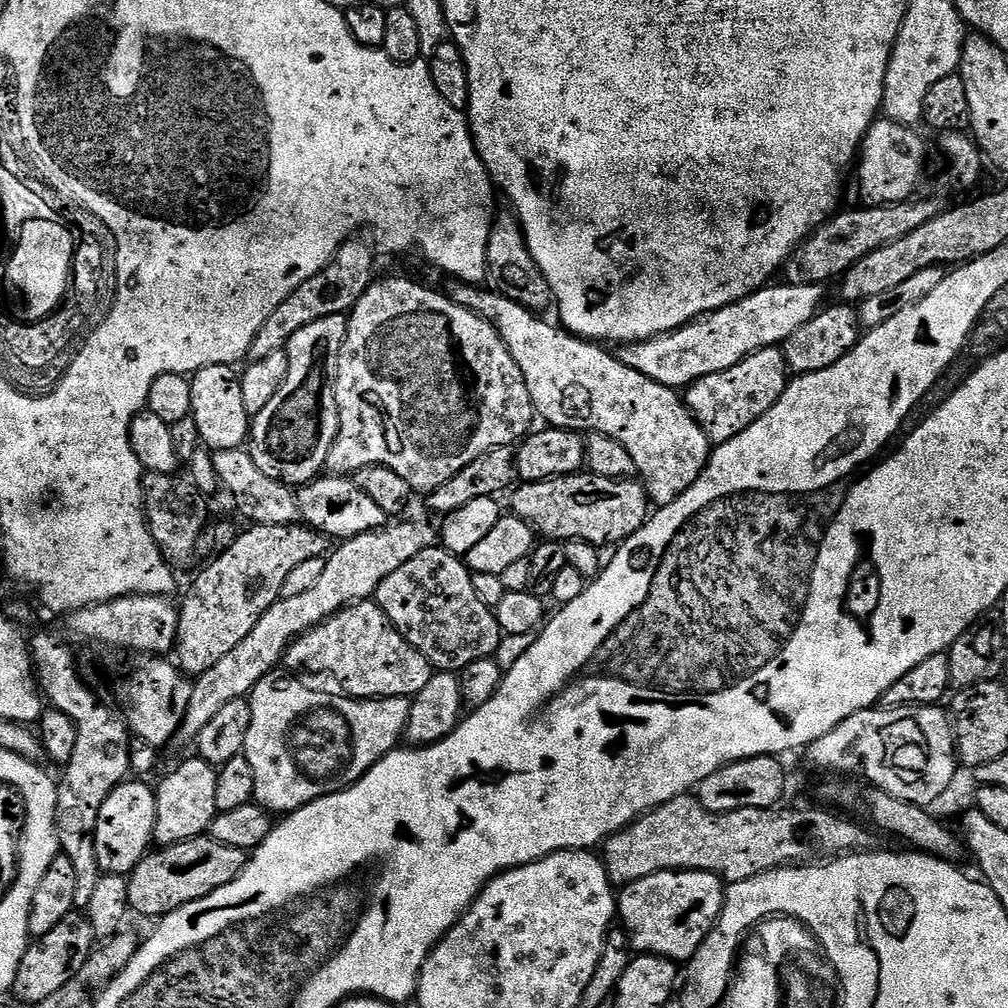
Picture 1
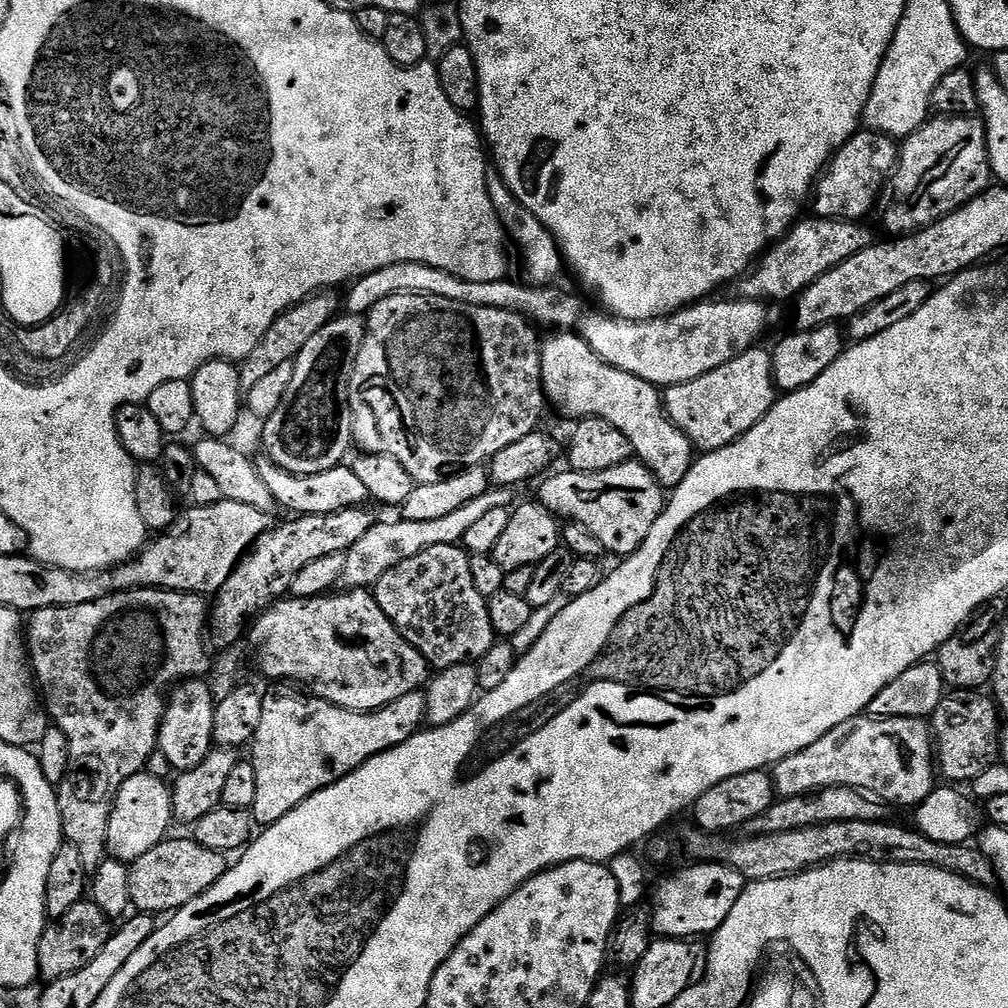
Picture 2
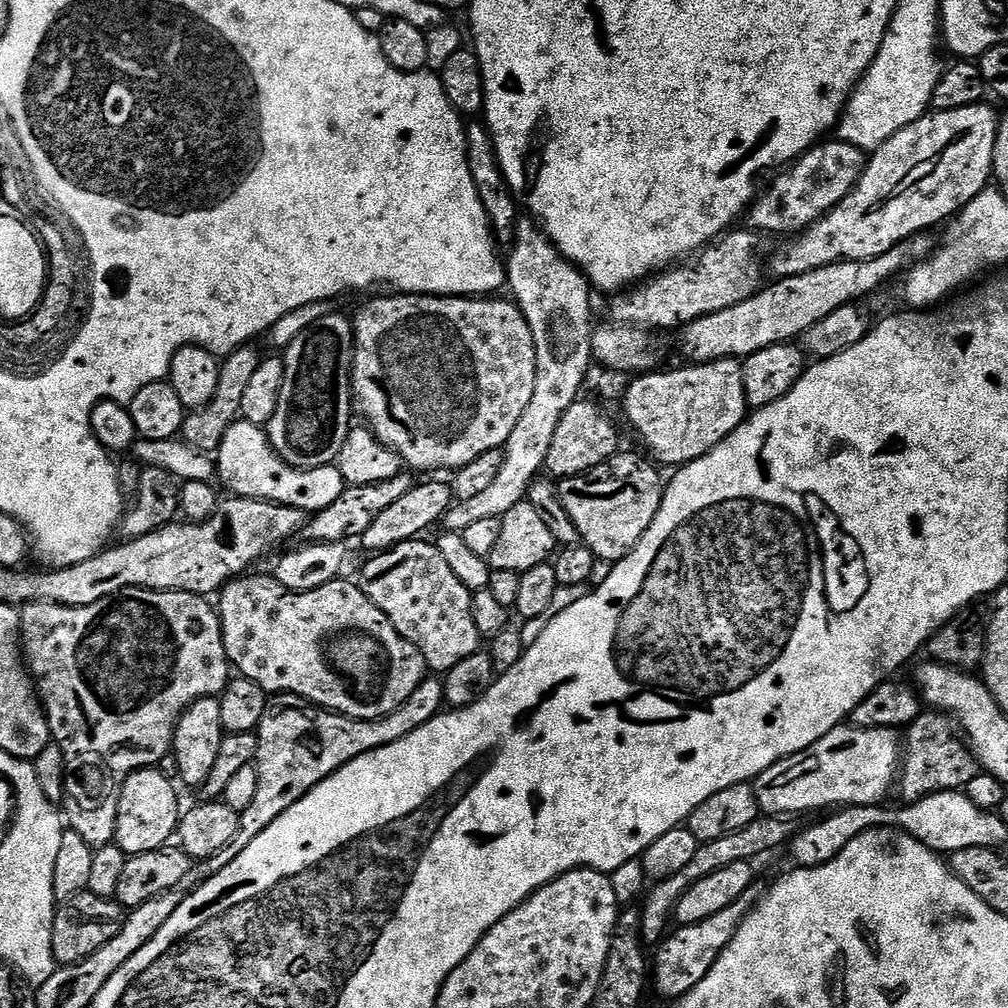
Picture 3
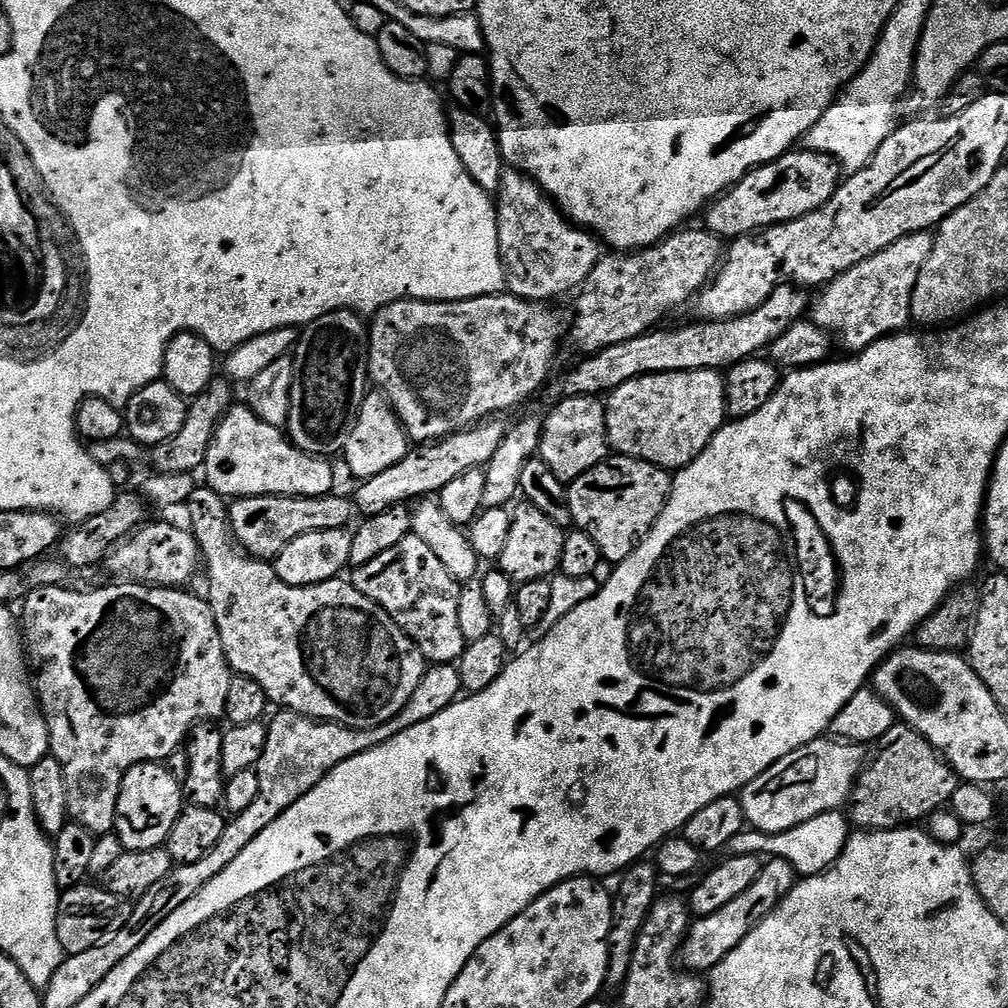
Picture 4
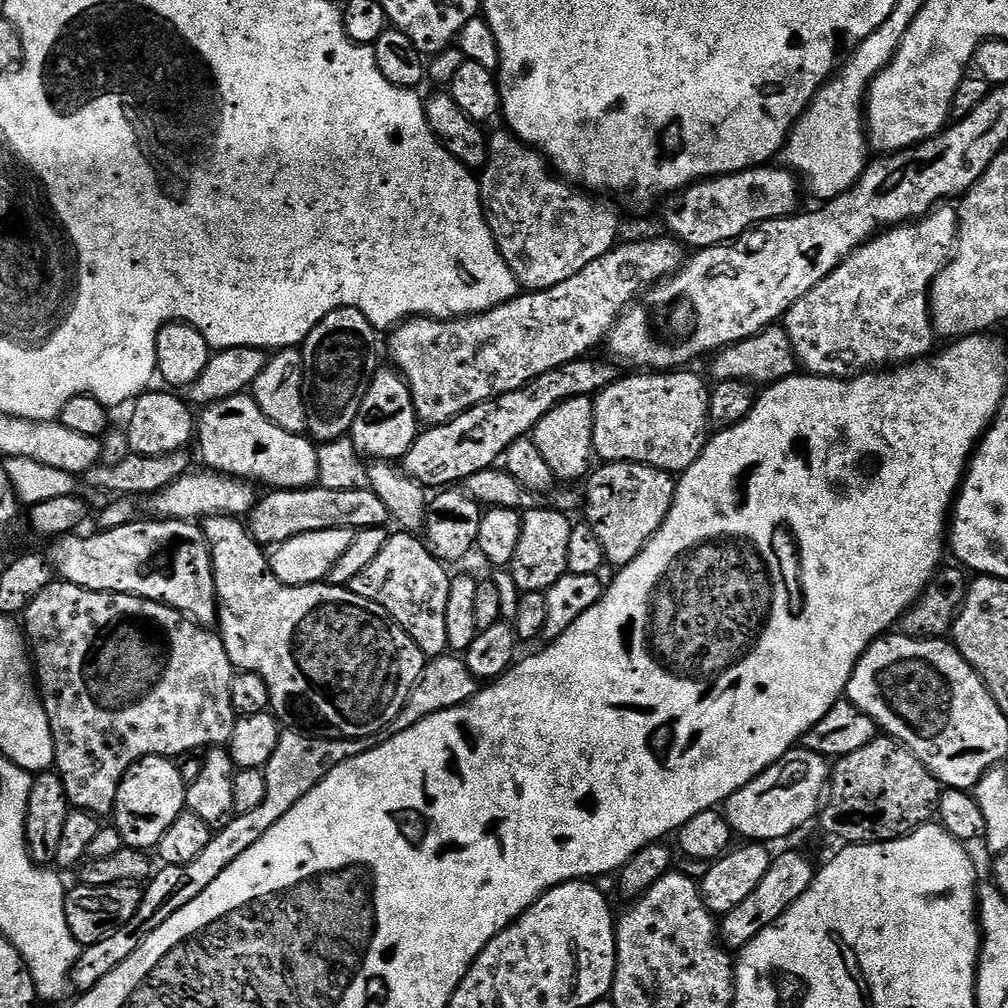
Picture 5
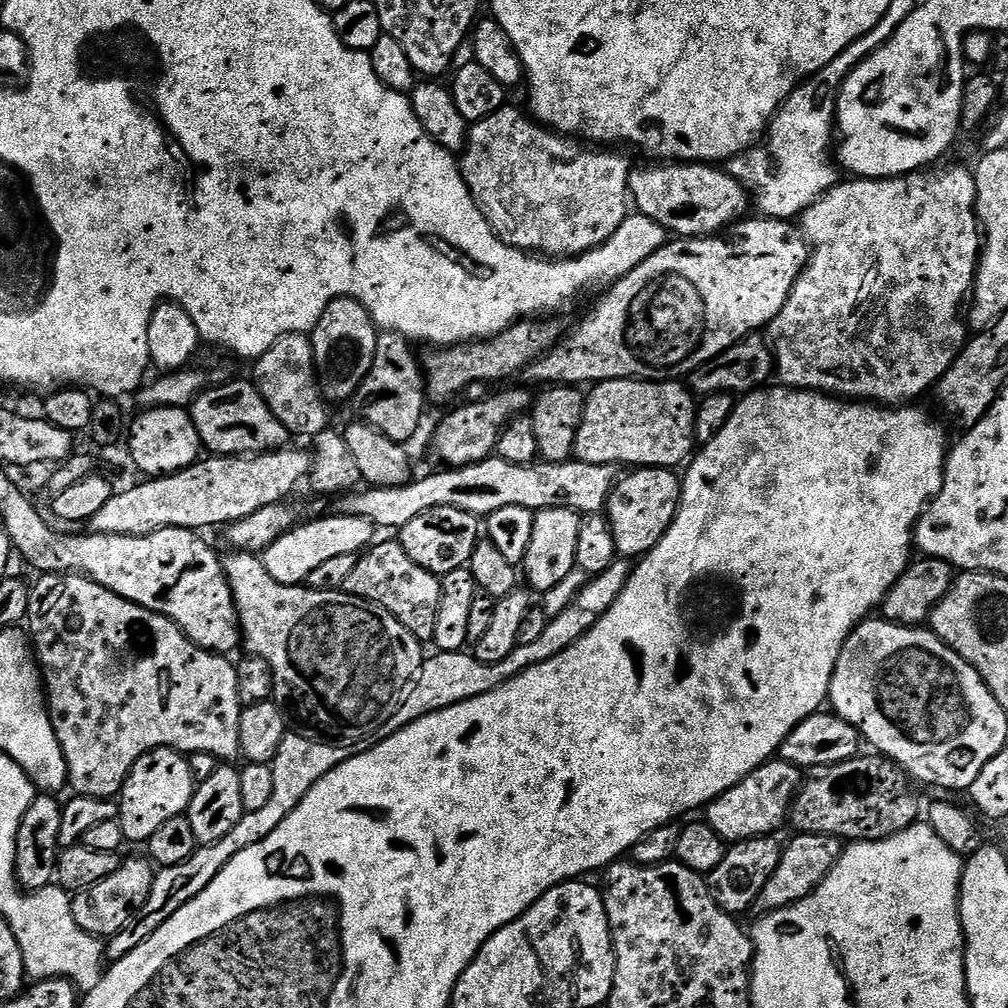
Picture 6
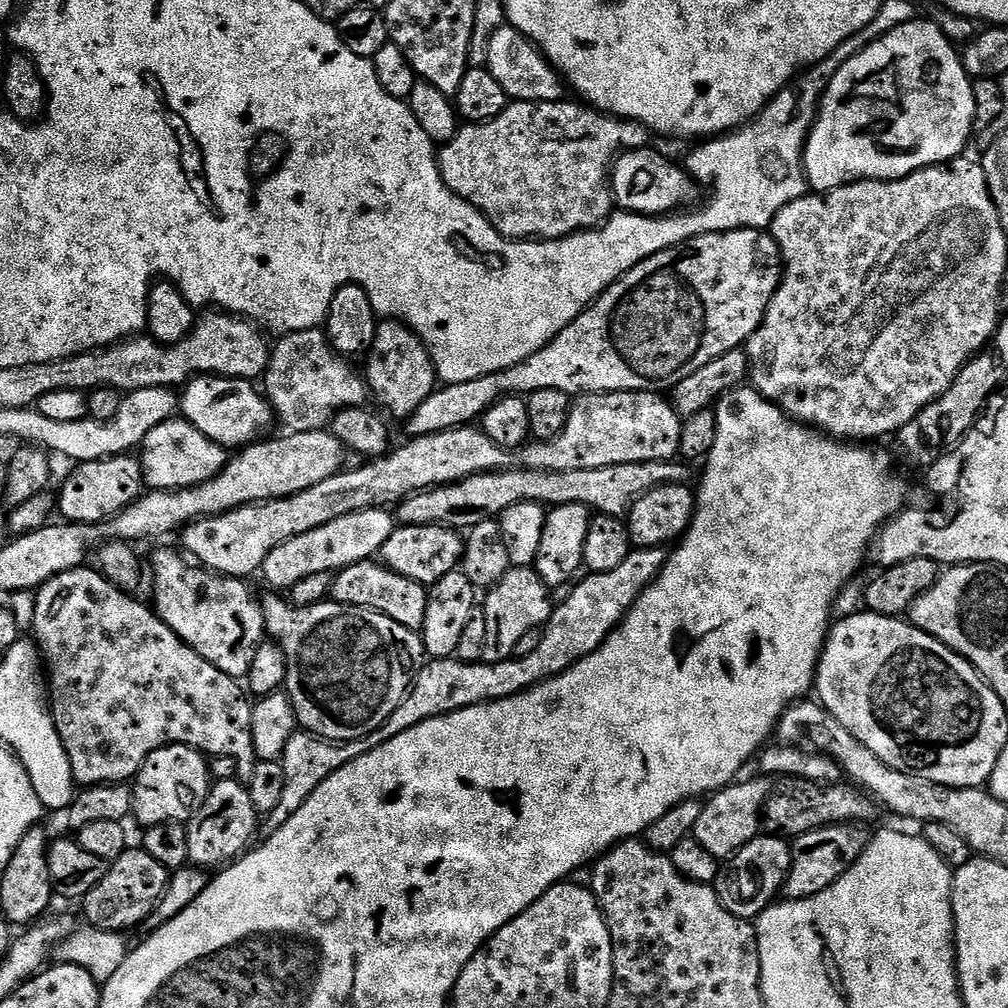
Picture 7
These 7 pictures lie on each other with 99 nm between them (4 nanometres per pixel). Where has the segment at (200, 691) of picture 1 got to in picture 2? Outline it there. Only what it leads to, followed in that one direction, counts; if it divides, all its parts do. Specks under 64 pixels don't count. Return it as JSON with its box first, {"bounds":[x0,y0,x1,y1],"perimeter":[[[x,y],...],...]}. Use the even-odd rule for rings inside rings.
{"bounds":[340,486,513,590],"perimeter":[[[504,486],[486,491],[478,498],[474,498],[474,502],[466,502],[466,506],[454,510],[454,514],[446,514],[446,518],[438,518],[431,522],[410,522],[400,518],[394,524],[373,523],[372,528],[366,530],[366,535],[348,549],[344,557],[340,584],[348,590],[368,590],[375,586],[378,578],[382,578],[382,574],[386,574],[386,570],[398,566],[398,562],[406,562],[406,558],[414,558],[414,554],[422,554],[422,550],[430,550],[430,546],[459,545],[464,539],[466,530],[470,530],[474,522],[486,518],[490,510],[508,508],[513,503],[508,492],[511,491]]]}

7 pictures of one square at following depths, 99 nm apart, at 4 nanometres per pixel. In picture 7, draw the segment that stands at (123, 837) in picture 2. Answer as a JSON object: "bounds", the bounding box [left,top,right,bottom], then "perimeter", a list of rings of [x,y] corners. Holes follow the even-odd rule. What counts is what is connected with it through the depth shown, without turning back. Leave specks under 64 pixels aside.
{"bounds":[131,744,213,826],"perimeter":[[[168,744],[165,748],[154,750],[154,754],[146,758],[146,762],[140,768],[140,773],[134,777],[134,783],[131,785],[132,816],[140,823],[140,826],[161,824],[171,820],[187,822],[199,810],[202,802],[206,802],[208,789],[213,783],[205,753],[198,752],[195,748],[187,748],[185,744]]]}

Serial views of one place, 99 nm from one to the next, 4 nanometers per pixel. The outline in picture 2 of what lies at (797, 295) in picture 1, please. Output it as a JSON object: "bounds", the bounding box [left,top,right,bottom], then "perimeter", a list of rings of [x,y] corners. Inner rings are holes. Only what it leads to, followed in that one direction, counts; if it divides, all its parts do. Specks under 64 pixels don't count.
{"bounds":[576,300,768,390],"perimeter":[[[758,300],[696,302],[656,320],[624,320],[604,312],[581,315],[576,332],[608,365],[663,390],[690,382],[710,370],[718,370],[747,348],[753,347],[768,324],[768,312]]]}

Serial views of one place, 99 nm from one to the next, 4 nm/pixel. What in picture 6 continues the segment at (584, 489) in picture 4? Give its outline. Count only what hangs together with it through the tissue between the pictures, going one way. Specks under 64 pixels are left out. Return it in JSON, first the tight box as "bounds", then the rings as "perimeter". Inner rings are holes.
{"bounds":[606,467,682,558],"perimeter":[[[637,467],[629,476],[621,475],[608,496],[606,515],[610,530],[614,534],[614,546],[624,558],[642,558],[666,534],[666,530],[676,521],[676,511],[680,508],[682,480],[670,468]]]}

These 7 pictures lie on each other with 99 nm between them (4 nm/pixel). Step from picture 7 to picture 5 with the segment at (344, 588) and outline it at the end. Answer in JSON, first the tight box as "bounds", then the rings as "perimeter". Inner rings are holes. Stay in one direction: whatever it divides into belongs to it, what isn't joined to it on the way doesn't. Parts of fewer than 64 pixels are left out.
{"bounds":[347,530,452,658],"perimeter":[[[396,530],[396,532],[393,531],[389,535],[386,546],[382,546],[382,550],[378,550],[378,554],[366,567],[358,570],[358,575],[347,584],[347,587],[354,594],[358,594],[358,598],[370,598],[370,602],[378,602],[378,606],[382,606],[382,610],[386,610],[386,614],[390,614],[390,618],[394,618],[394,622],[398,622],[398,626],[402,626],[402,630],[406,630],[406,634],[410,634],[410,638],[423,650],[425,657],[431,658],[434,656],[443,656],[449,651],[448,639],[446,638],[446,602],[450,598],[451,581],[452,576],[450,575],[449,569],[430,551],[427,543],[419,535],[403,530]]]}

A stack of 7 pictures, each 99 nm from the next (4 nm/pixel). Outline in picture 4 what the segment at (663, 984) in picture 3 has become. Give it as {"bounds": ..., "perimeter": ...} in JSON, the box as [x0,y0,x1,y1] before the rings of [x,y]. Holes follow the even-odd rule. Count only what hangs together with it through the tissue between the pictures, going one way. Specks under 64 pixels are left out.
{"bounds":[679,858,798,974],"perimeter":[[[768,858],[760,865],[758,882],[754,886],[749,886],[738,898],[731,900],[727,906],[722,906],[709,916],[701,916],[691,921],[688,936],[684,939],[684,947],[680,949],[679,959],[683,967],[689,972],[697,974],[708,974],[730,950],[734,950],[758,926],[766,919],[772,911],[790,894],[790,890],[798,883],[798,875],[794,866],[790,862],[782,859]]]}

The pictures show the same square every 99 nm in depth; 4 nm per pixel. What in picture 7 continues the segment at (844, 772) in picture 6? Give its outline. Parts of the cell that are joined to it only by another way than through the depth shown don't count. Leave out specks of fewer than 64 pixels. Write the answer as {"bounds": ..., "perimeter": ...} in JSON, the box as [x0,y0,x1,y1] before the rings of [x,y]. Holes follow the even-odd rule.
{"bounds":[762,776,877,838],"perimeter":[[[786,776],[771,785],[768,801],[764,806],[762,828],[769,836],[795,838],[815,828],[827,828],[830,824],[847,825],[849,822],[864,822],[876,816],[877,801],[867,792],[848,782],[831,786],[815,784],[802,778]]]}

